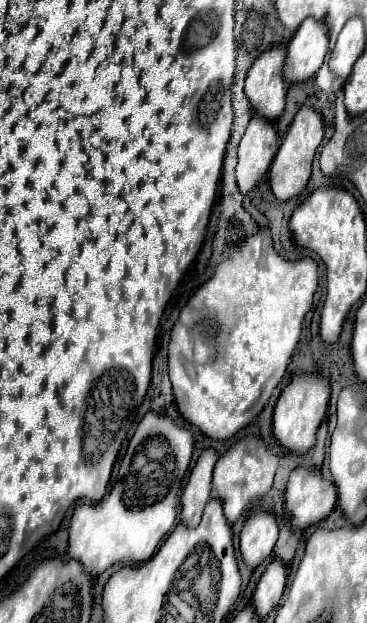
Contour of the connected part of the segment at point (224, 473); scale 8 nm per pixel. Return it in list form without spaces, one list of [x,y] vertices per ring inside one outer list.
[[[247,435],[231,445],[227,453],[223,453],[213,471],[213,499],[219,499],[225,509],[225,517],[229,523],[235,523],[245,511],[249,511],[255,501],[259,501],[273,485],[273,475],[277,469],[279,457],[275,457],[261,437]]]

